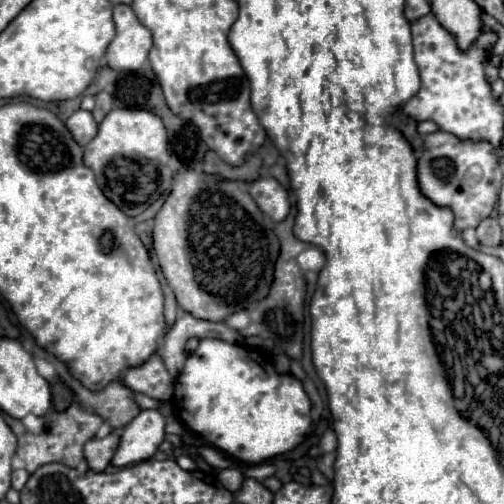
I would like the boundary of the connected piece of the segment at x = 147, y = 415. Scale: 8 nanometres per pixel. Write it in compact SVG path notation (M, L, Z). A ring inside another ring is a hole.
M157 409L141 411L121 431L121 443L113 455L111 465L127 467L155 455L165 437L165 417Z

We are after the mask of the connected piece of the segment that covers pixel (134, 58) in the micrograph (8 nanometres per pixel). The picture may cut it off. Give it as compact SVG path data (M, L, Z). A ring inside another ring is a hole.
M117 5L113 9L117 35L111 41L105 61L115 71L137 71L147 61L153 37L143 27L129 5Z

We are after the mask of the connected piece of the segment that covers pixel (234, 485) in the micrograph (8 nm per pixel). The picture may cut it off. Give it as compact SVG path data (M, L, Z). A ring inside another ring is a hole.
M235 467L221 469L221 471L219 471L219 481L221 481L231 493L235 493L235 491L241 487L241 483L243 483L243 473L241 473L239 469L235 469Z

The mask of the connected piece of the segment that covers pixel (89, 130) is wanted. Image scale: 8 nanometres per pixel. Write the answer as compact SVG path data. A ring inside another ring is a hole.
M83 109L75 111L75 113L67 119L67 127L69 127L69 131L73 133L75 141L77 141L79 145L83 145L83 147L97 135L97 123L95 123L91 111L83 111Z

